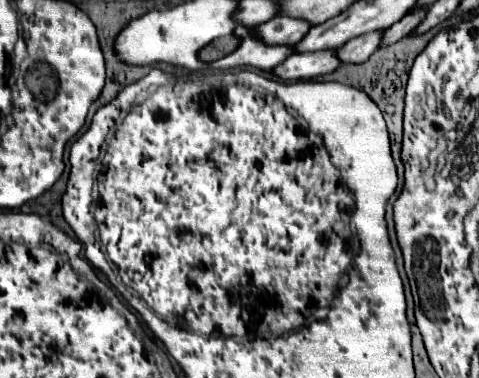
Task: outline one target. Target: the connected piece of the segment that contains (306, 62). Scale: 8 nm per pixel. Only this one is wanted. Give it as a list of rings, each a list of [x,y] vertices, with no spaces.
[[[328,49],[328,51],[290,55],[284,61],[284,65],[274,69],[274,73],[284,81],[298,81],[298,79],[312,79],[318,75],[332,73],[340,65],[342,61],[338,59],[338,49]]]

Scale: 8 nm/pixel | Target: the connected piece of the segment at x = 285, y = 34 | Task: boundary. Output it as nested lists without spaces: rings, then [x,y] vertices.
[[[280,15],[276,19],[270,19],[264,25],[258,25],[256,31],[260,31],[260,39],[266,43],[300,43],[304,35],[312,29],[312,23],[298,17]]]

